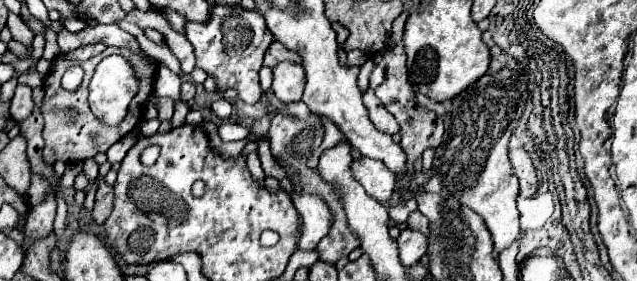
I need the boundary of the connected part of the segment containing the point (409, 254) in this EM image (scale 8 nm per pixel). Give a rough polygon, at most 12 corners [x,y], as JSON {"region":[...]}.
{"region":[[404,229],[398,237],[400,261],[416,265],[428,249],[422,233]]}

